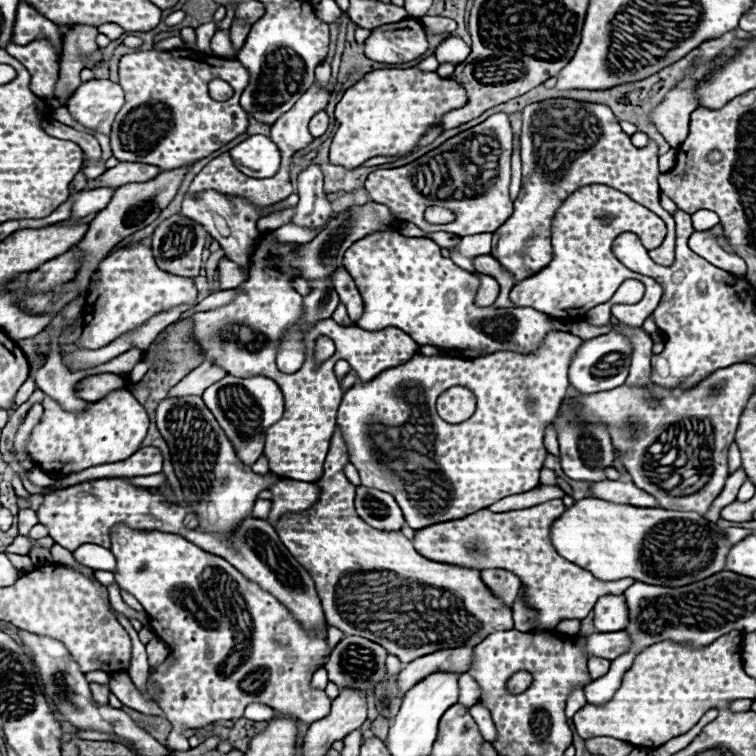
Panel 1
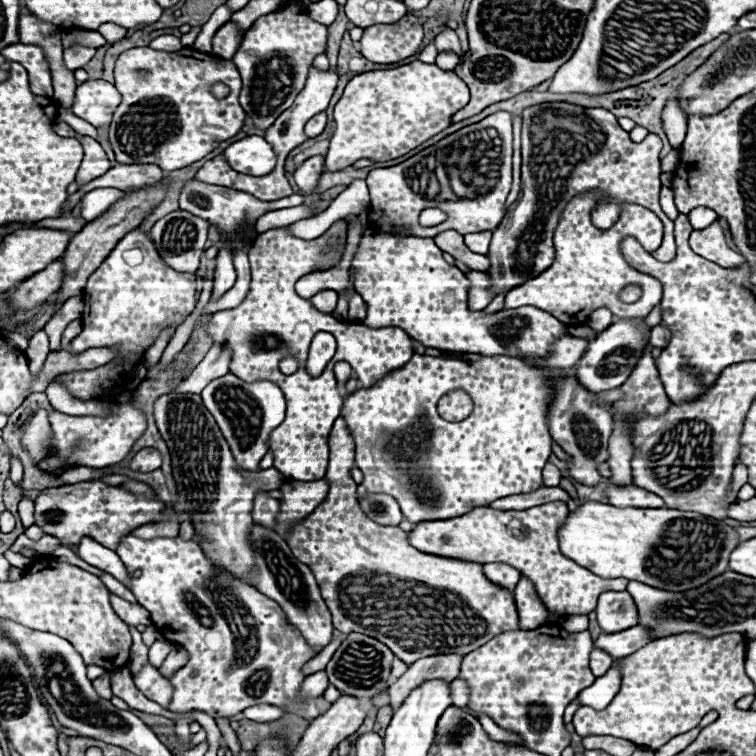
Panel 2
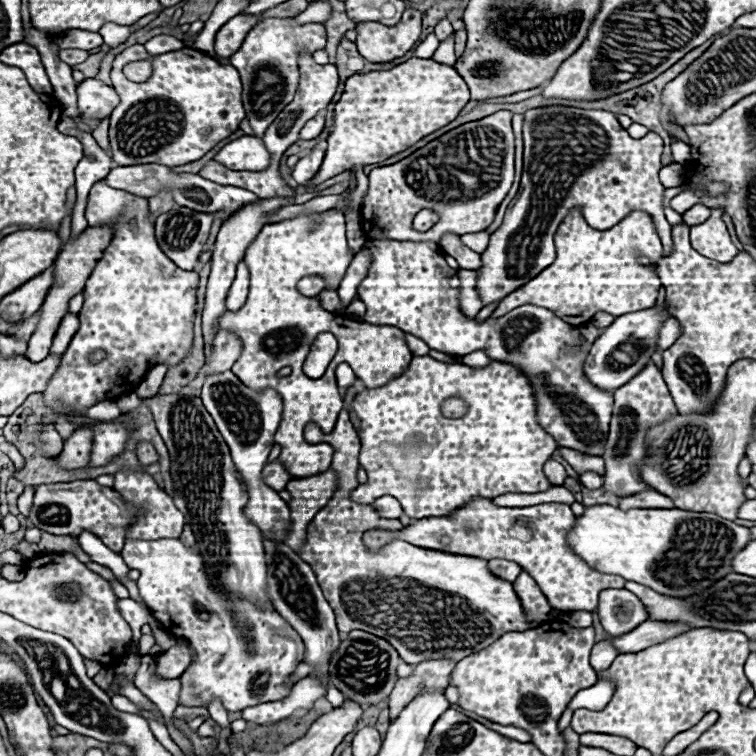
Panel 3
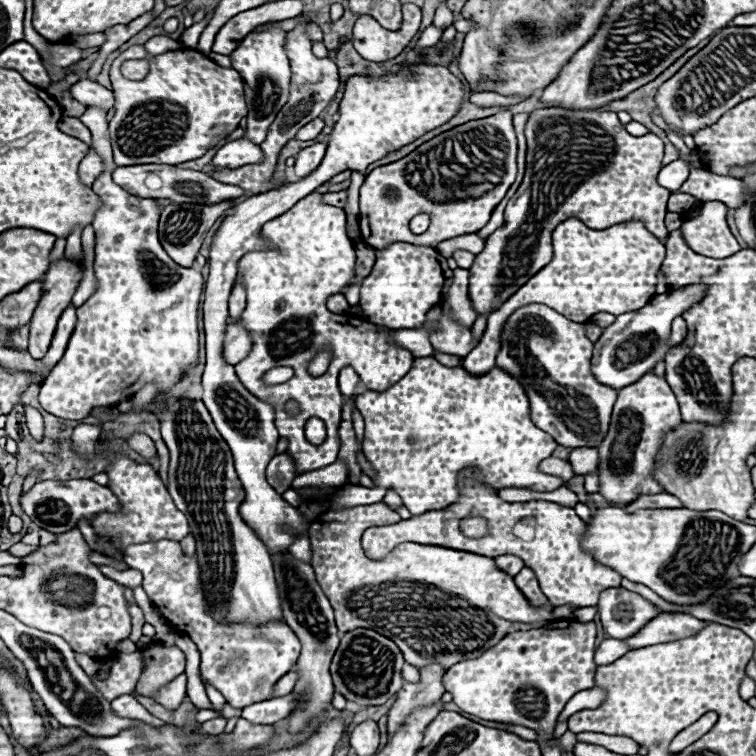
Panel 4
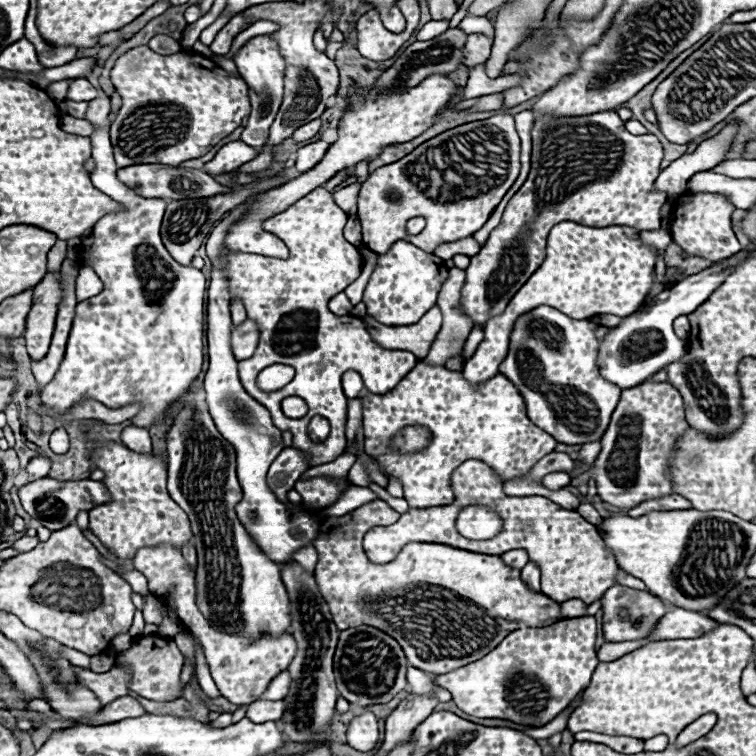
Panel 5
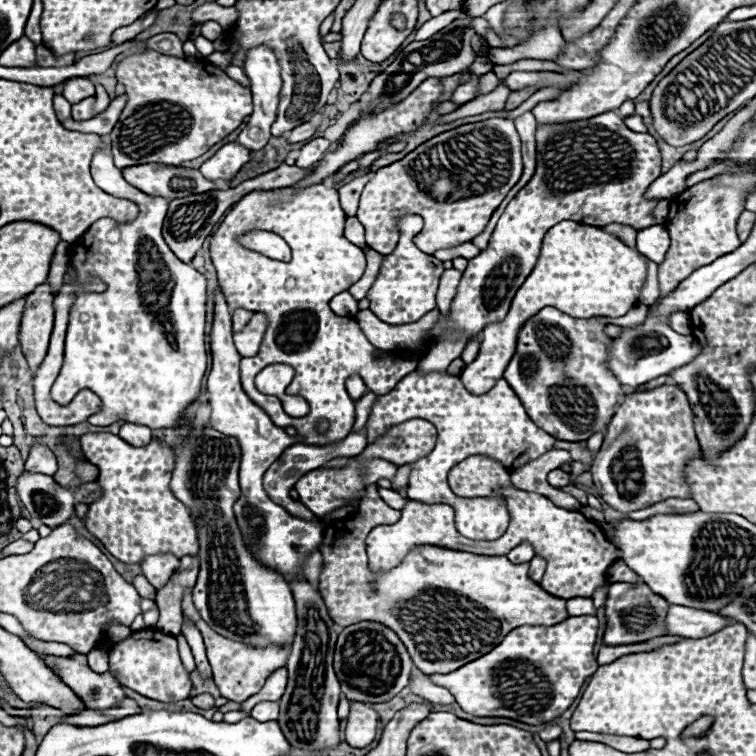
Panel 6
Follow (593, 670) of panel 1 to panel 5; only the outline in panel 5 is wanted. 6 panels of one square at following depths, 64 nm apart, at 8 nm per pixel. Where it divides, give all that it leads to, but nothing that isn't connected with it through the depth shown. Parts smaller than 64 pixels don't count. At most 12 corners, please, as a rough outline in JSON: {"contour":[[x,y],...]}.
{"contour":[[604,642],[598,650],[600,662],[616,660],[644,644],[632,642]]}

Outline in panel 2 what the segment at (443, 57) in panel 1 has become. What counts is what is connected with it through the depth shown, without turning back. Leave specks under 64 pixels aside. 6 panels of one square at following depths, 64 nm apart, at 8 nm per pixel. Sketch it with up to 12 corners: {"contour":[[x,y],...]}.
{"contour":[[444,26],[436,36],[438,50],[454,50],[458,56],[460,44],[452,28]]}

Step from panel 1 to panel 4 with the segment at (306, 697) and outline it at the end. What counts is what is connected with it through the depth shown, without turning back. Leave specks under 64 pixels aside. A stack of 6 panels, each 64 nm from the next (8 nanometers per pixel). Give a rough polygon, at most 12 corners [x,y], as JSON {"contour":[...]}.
{"contour":[[174,540],[122,558],[176,632],[202,682],[234,708],[272,696],[300,642],[286,624],[208,614],[198,560]]}

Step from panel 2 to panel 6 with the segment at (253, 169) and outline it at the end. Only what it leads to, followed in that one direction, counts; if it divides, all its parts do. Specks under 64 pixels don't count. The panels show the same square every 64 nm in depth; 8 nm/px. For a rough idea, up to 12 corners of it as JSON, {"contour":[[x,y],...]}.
{"contour":[[230,142],[198,170],[222,188],[250,162],[250,150]]}

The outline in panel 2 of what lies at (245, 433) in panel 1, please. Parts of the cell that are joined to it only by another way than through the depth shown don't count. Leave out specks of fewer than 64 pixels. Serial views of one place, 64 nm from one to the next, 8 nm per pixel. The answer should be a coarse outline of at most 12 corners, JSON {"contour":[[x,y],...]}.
{"contour":[[234,374],[202,390],[238,466],[256,472],[282,390]]}

